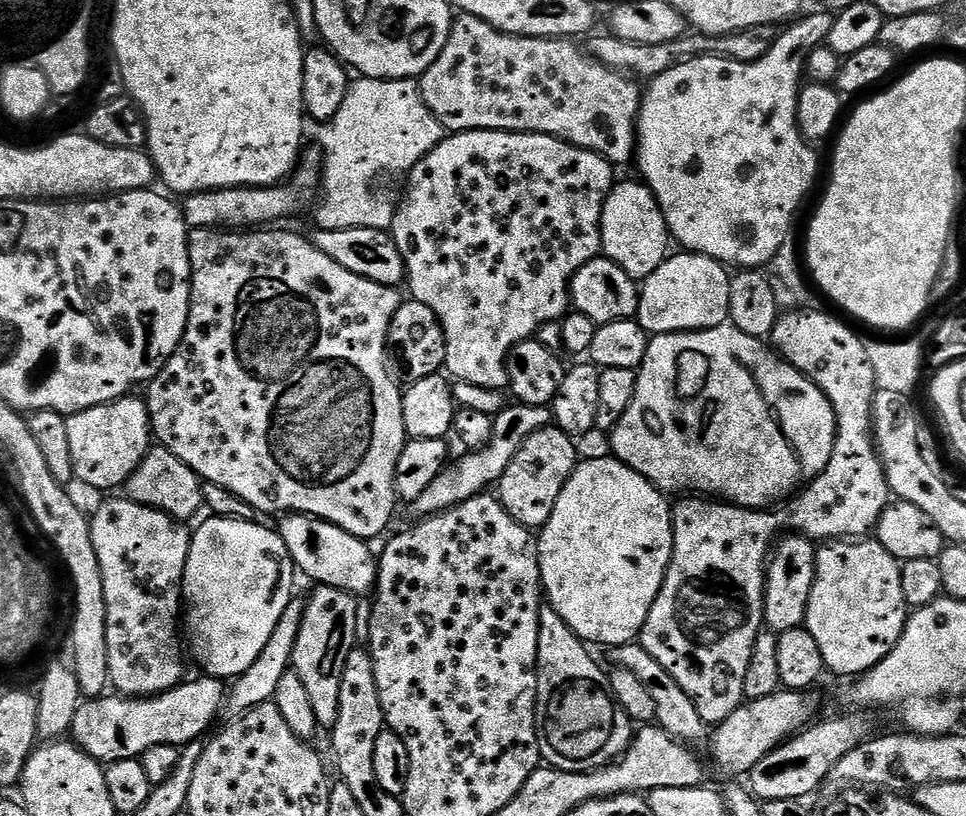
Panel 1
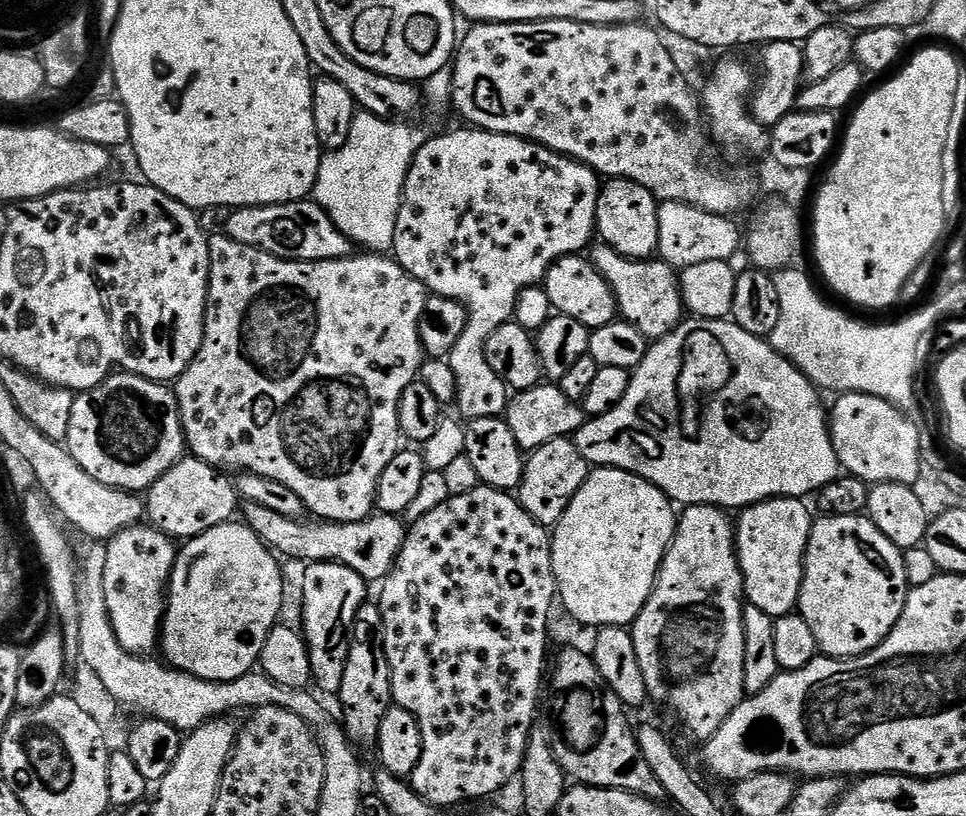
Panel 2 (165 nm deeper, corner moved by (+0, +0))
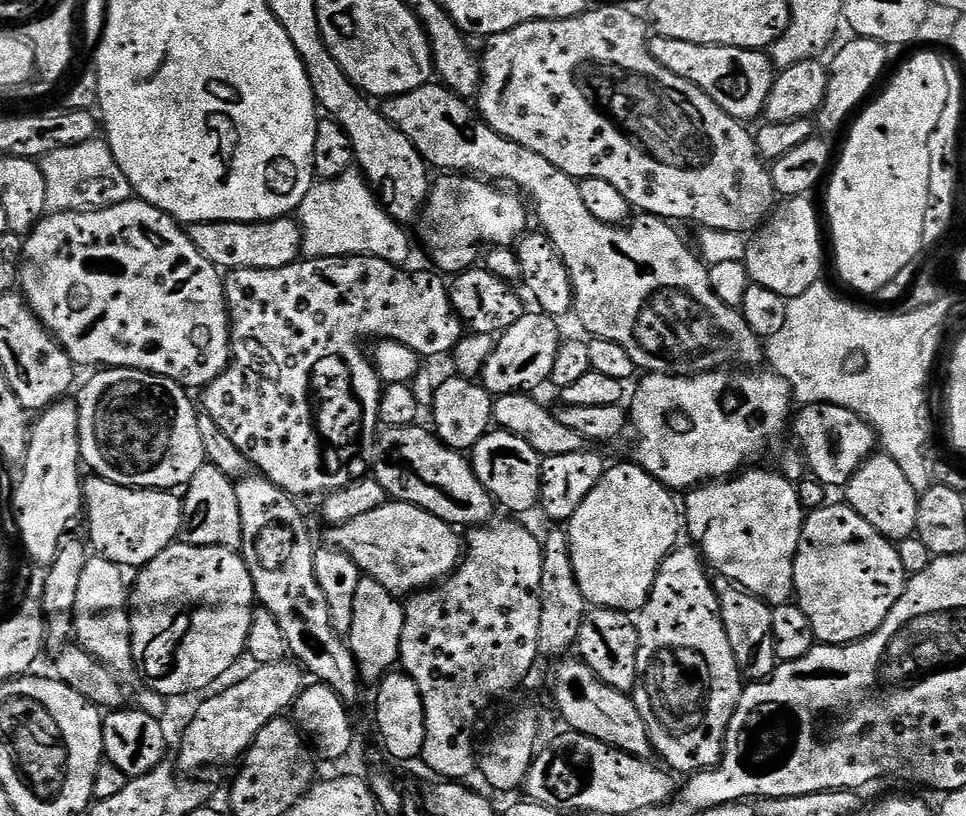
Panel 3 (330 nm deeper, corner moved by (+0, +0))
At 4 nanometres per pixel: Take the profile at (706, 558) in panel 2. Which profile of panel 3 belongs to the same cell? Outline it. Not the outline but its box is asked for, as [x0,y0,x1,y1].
[635,547,746,774]

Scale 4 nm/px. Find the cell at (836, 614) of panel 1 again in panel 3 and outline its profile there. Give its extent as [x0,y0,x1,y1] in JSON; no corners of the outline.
[794,503,906,644]

